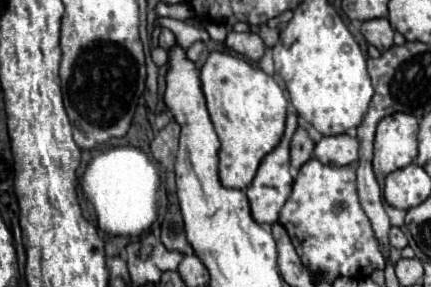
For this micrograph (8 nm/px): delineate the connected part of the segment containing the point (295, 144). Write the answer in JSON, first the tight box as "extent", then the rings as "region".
{"extent":[291,129,315,171],"region":[[[297,129],[291,141],[291,167],[295,171],[301,169],[301,165],[305,165],[311,159],[311,153],[315,149],[315,143],[309,139],[305,129]]]}

